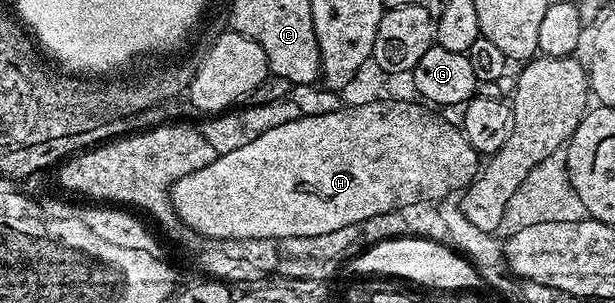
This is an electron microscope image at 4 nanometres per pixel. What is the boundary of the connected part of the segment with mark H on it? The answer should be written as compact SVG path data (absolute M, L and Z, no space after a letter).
M388 100L387 105L364 104L361 107L344 105L342 110L325 112L317 116L308 114L295 120L289 120L289 124L281 124L277 128L269 128L269 132L261 132L253 140L241 143L240 146L232 146L231 149L222 151L205 168L177 180L171 187L171 204L174 206L179 219L189 230L204 238L215 238L214 240L249 240L250 238L270 238L278 240L289 236L321 236L321 232L333 232L336 228L346 226L359 226L369 220L371 216L381 216L382 213L400 210L403 206L416 206L419 202L428 204L438 203L438 198L446 194L458 195L466 191L471 183L475 181L481 170L481 155L475 151L473 144L463 134L458 125L455 126L446 117L442 119L432 118L411 101L402 105L397 100Z

